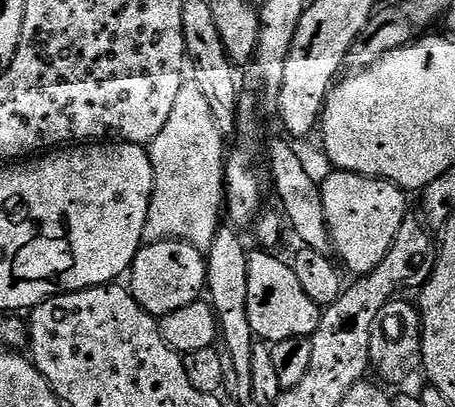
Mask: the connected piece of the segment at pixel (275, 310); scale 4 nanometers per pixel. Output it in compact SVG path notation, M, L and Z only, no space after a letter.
M255 250L249 252L247 262L247 322L251 322L251 330L258 341L268 342L270 345L283 342L287 338L312 337L317 332L317 327L321 321L322 308L311 298L307 298L307 293L303 291L303 286L299 283L299 278L295 278L295 270L292 263L280 260L273 256L269 250Z

